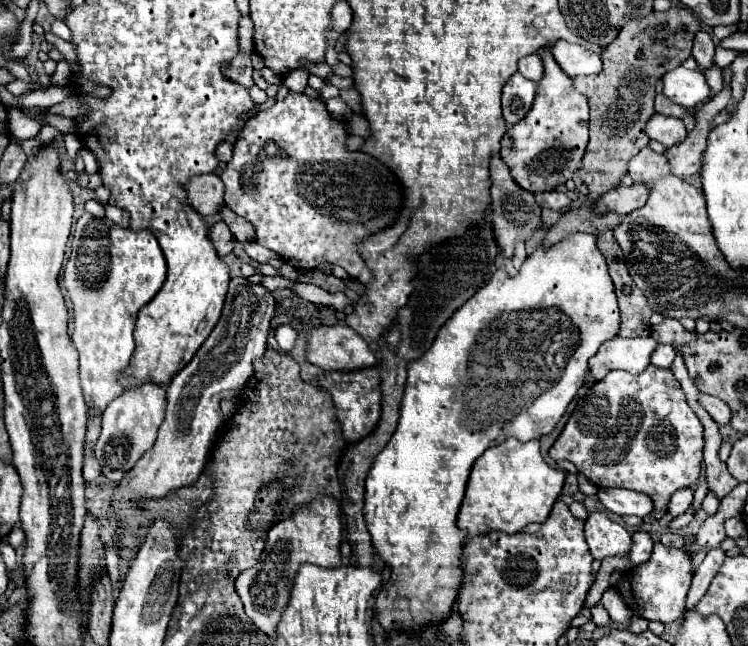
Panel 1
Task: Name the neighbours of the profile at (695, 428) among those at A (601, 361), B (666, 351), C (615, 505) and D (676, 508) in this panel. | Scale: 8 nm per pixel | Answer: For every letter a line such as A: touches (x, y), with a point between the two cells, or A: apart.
A: touches (625, 371)
B: touches (660, 368)
C: touches (632, 490)
D: touches (672, 494)

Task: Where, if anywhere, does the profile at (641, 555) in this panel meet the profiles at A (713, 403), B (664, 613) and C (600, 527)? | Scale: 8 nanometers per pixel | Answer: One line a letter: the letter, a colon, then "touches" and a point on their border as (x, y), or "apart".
A: apart
B: touches (648, 558)
C: touches (630, 546)

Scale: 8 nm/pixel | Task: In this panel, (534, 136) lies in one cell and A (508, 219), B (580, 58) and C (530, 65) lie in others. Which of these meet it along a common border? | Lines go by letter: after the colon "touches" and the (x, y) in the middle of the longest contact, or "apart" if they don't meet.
A: touches (512, 175)
B: touches (558, 64)
C: touches (542, 67)

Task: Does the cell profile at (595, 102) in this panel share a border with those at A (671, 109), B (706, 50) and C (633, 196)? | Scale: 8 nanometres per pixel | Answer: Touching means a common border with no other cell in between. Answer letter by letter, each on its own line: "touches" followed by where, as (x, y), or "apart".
A: touches (653, 104)
B: touches (692, 42)
C: touches (603, 193)

